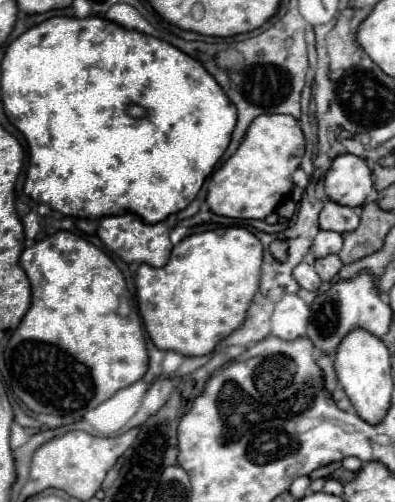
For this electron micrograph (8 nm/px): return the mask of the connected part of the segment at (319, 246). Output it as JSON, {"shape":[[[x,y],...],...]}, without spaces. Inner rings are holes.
{"shape":[[[320,231],[314,239],[314,245],[312,245],[312,253],[318,259],[324,255],[338,253],[340,249],[342,249],[342,235],[334,233],[334,231]]]}

